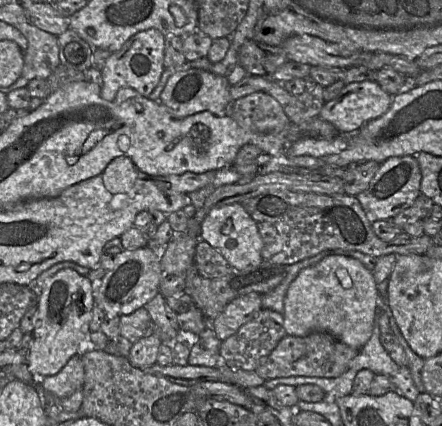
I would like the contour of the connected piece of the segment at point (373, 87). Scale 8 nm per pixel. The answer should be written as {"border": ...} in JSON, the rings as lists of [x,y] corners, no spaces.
{"border":[[[376,81],[350,83],[336,98],[324,104],[318,117],[333,125],[339,135],[351,135],[366,123],[386,113],[392,104],[392,99],[393,96],[383,90]]]}

